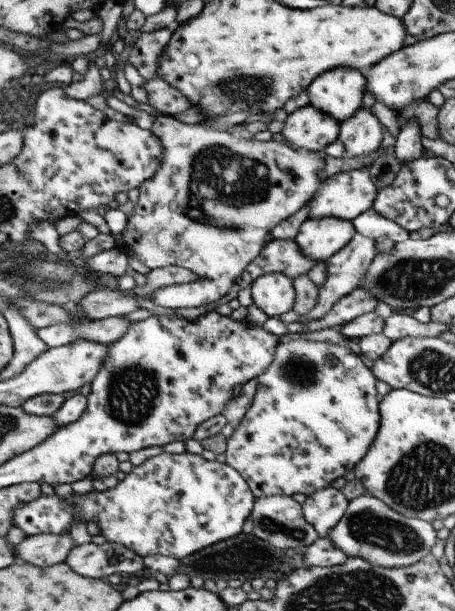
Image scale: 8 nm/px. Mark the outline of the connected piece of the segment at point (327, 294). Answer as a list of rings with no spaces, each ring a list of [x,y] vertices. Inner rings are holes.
[[[354,232],[354,236],[351,237],[349,243],[347,243],[341,251],[336,252],[331,259],[326,261],[328,269],[327,281],[325,285],[320,287],[320,298],[317,307],[315,307],[309,315],[297,315],[297,313],[292,310],[287,311],[285,315],[281,315],[281,317],[277,317],[277,319],[281,319],[285,324],[295,323],[295,321],[297,321],[308,326],[312,326],[314,322],[319,322],[321,318],[325,317],[325,315],[335,307],[335,303],[337,303],[341,297],[349,295],[353,289],[359,287],[359,283],[361,283],[363,277],[367,275],[367,269],[370,268],[371,260],[374,259],[375,255],[375,242],[373,239],[367,239],[367,237],[363,237],[363,235]]]

